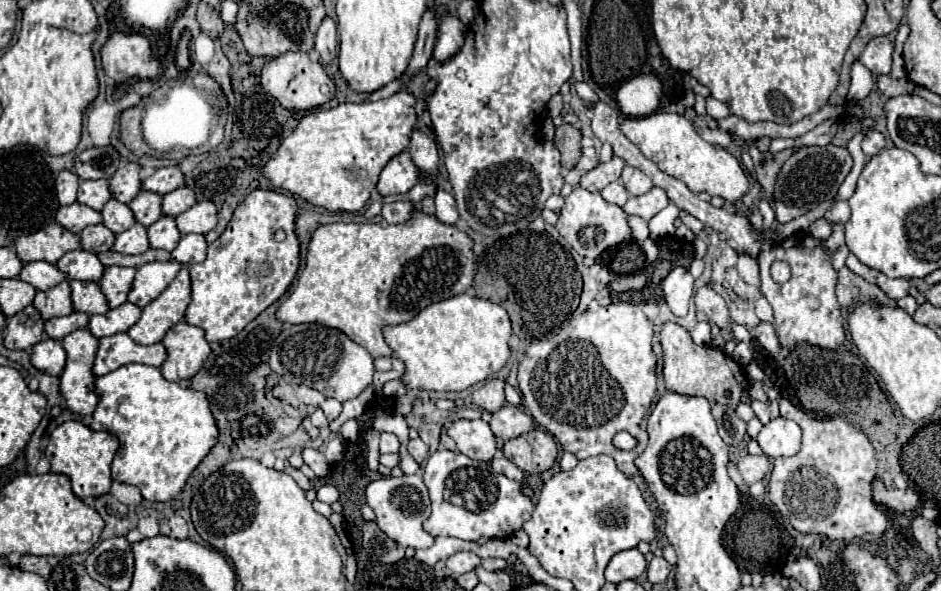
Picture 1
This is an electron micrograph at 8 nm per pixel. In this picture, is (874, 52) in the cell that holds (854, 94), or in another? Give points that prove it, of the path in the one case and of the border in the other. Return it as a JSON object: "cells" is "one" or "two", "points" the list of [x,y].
{"cells":"two","points":[[859,59],[872,72],[872,75],[874,75],[875,78]]}

